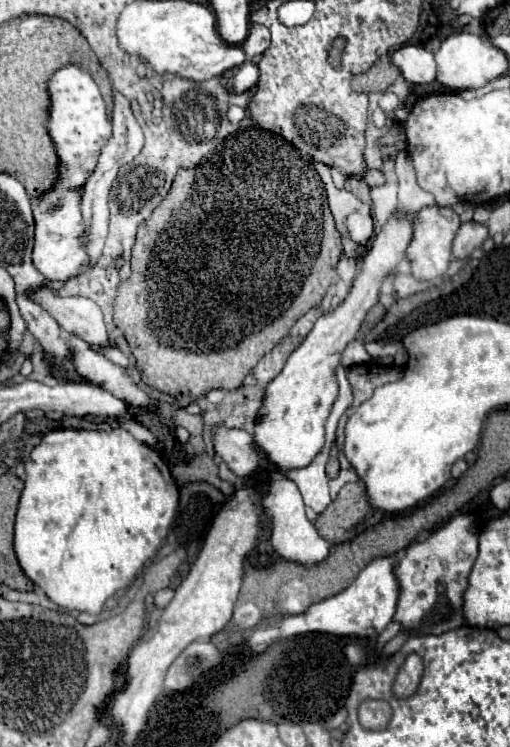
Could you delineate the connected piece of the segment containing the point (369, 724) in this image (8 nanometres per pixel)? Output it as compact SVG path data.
M366 701L360 707L360 723L366 729L382 729L390 721L390 705L382 701Z

